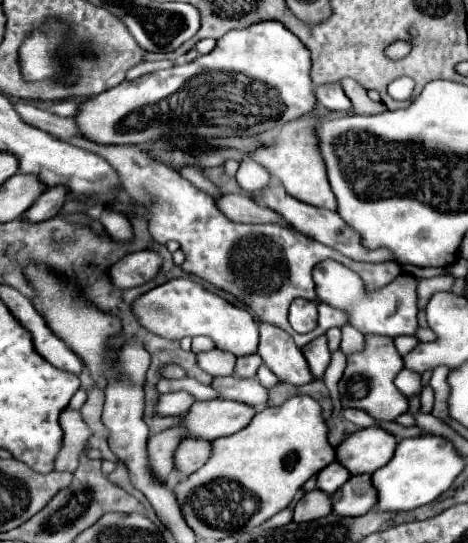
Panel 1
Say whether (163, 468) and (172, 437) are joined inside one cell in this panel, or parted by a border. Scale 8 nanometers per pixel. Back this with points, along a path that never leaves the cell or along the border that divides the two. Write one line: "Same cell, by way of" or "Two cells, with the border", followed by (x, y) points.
Same cell, by way of (165, 453)

